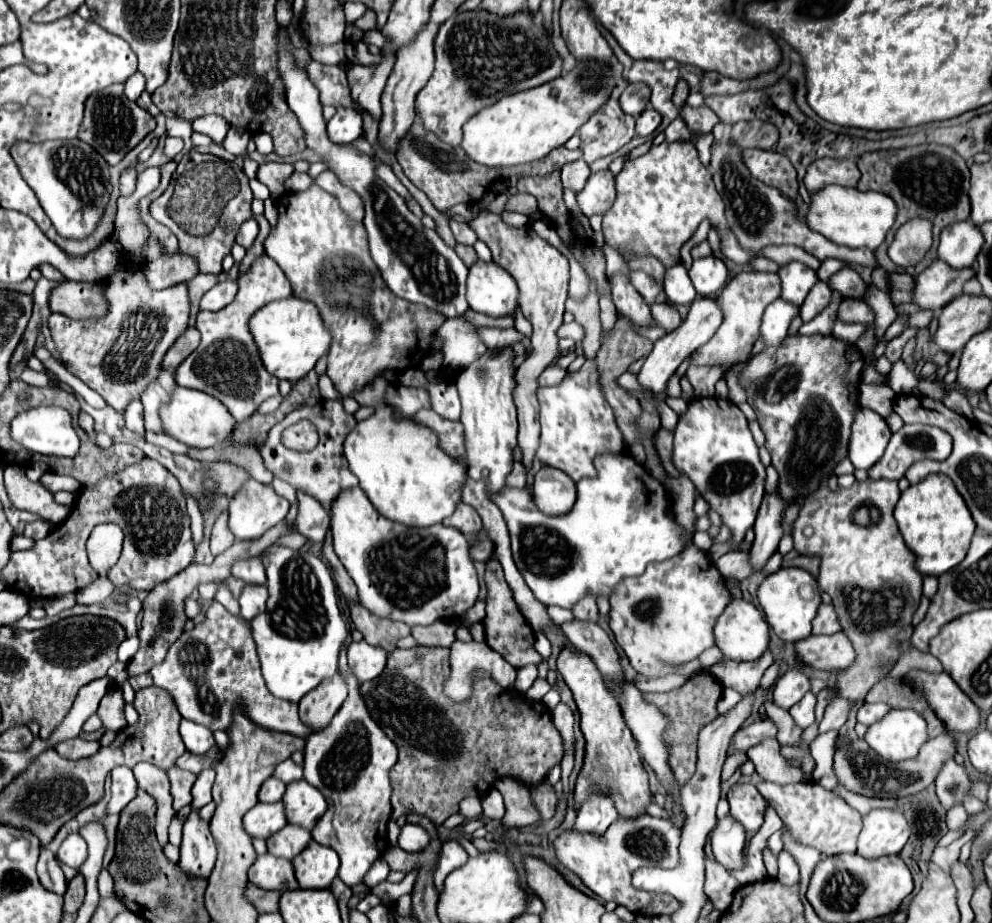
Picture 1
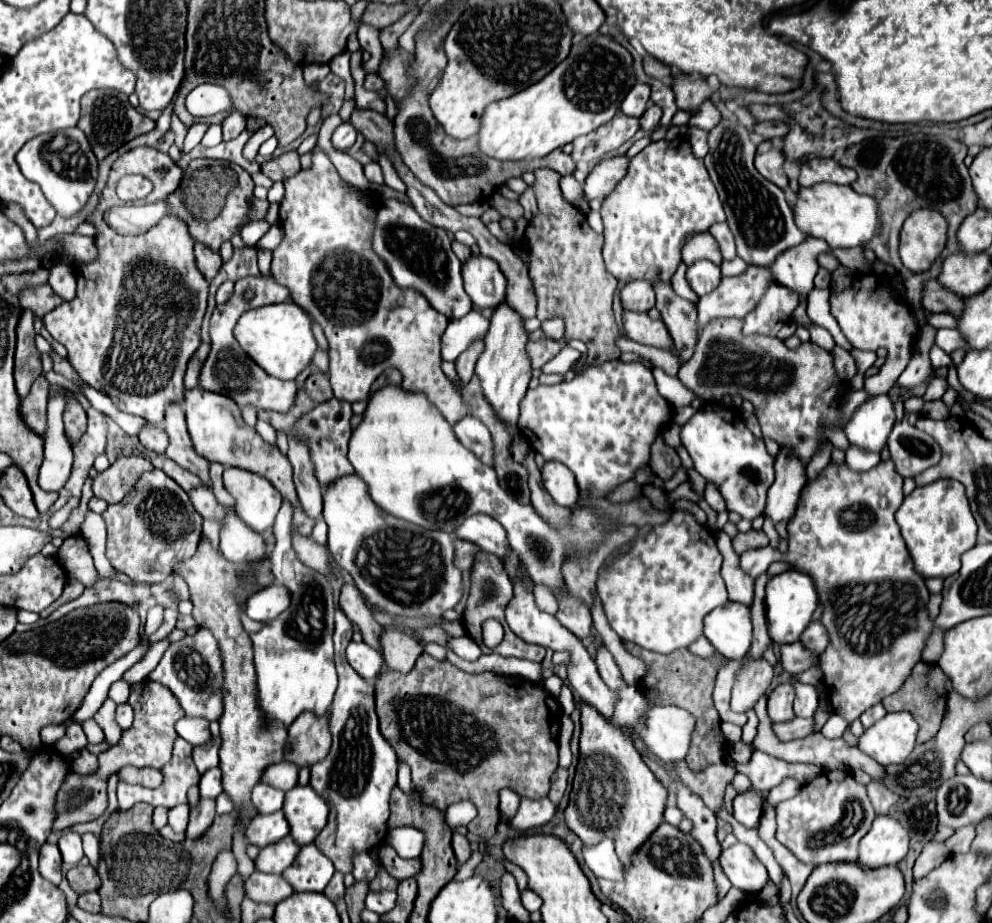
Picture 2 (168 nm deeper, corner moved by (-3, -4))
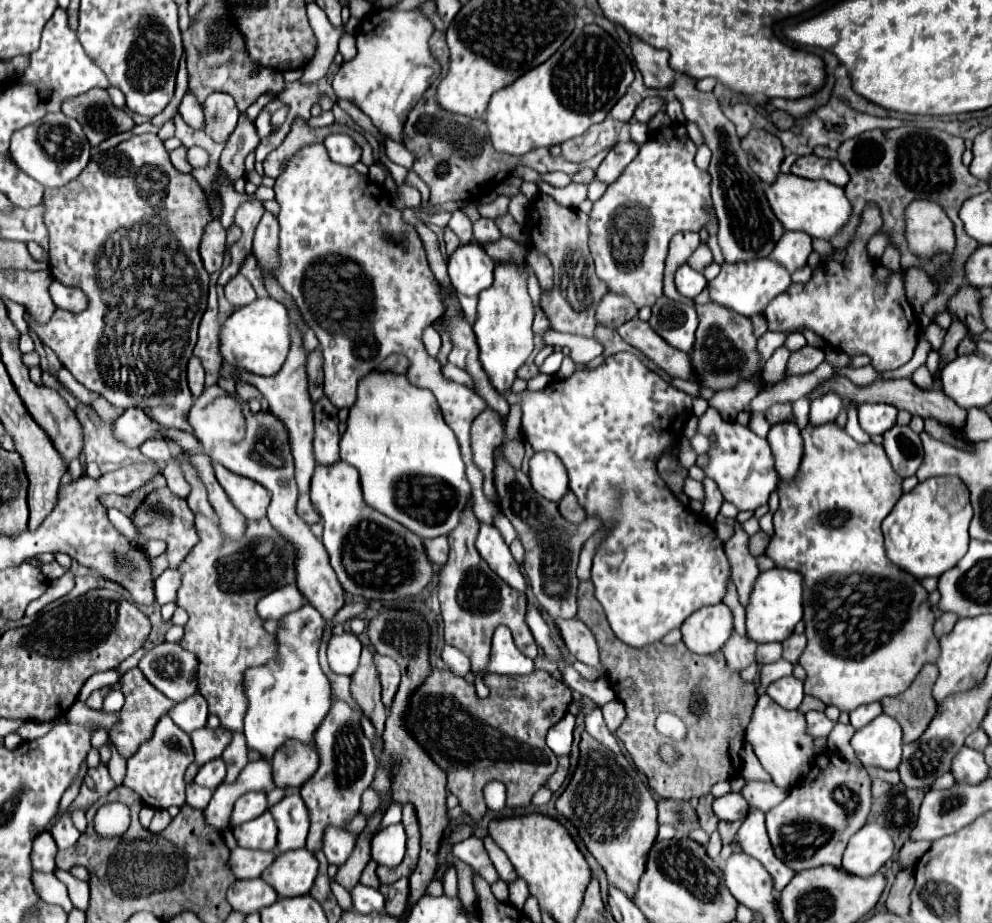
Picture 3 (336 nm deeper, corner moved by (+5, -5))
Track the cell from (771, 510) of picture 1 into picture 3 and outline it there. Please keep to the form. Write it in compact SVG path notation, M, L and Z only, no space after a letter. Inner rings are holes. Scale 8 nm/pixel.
M782 422L770 428L768 432L768 444L774 454L774 466L778 472L778 478L782 482L790 482L802 460L802 438L800 428L794 422Z

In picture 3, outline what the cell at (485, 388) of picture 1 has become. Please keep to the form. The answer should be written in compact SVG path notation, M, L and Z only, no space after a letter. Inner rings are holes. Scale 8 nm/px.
M496 264L494 284L478 296L478 318L474 324L474 334L480 348L480 362L490 378L490 384L500 394L508 394L512 390L512 384L518 378L518 368L534 350L534 310L526 290L526 280L528 276L524 270L512 264Z

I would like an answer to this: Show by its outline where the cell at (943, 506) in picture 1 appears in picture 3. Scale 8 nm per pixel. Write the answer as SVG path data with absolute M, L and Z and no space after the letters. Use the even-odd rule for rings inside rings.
M928 478L896 502L892 512L882 522L882 532L886 538L888 558L910 572L914 578L922 580L928 576L940 576L966 554L968 550L968 524L972 518L972 506L968 500L968 490L958 478Z

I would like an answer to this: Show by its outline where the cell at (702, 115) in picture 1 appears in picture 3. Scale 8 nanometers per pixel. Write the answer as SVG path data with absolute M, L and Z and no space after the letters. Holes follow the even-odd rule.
M632 38L632 54L648 88L662 88L662 90L672 88L672 82L676 80L678 74L670 68L668 50L658 50L654 46L644 44L638 38Z

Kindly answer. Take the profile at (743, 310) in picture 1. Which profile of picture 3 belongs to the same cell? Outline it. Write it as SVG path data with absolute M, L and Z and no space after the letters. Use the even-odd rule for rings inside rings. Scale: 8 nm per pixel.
M868 204L862 218L864 218L864 222L860 224L856 240L852 242L850 248L836 250L834 256L830 256L826 262L820 262L820 266L814 270L810 282L792 284L784 294L776 296L766 306L762 316L768 322L768 330L796 332L800 326L806 326L808 330L816 332L826 342L830 342L832 346L840 348L846 354L866 354L866 356L870 356L872 358L870 364L876 370L886 372L886 370L896 370L896 368L904 366L906 362L910 362L910 358L914 356L914 348L918 344L916 336L918 336L920 326L918 326L918 320L916 320L916 314L914 314L912 306L906 300L902 272L892 272L892 270L884 268L882 264L874 262L866 252L868 238L872 234L876 234L878 228L882 226L880 210L874 204Z

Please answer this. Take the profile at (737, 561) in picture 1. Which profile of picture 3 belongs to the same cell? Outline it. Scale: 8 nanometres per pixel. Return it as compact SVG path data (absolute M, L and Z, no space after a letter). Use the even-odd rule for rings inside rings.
M826 422L822 426L808 424L802 430L802 440L804 440L804 456L802 456L802 464L800 464L796 478L788 484L780 482L780 486L778 486L780 508L774 514L774 538L770 540L764 554L768 558L772 558L778 568L796 570L804 576L804 622L806 622L808 646L806 646L806 650L798 662L808 674L808 678L804 682L804 692L820 698L826 706L836 706L840 712L852 712L862 704L880 702L886 696L902 694L912 684L912 680L916 678L916 674L920 672L924 662L934 662L938 658L938 640L934 638L934 632L932 632L934 612L930 610L928 592L922 588L920 580L916 580L912 574L904 572L894 562L890 562L890 558L886 556L886 550L884 550L884 536L880 530L880 522L888 516L888 512L894 508L894 504L902 496L902 486L900 486L902 478L892 470L892 464L888 462L884 448L876 446L872 442L868 442L868 446L856 444L846 432L842 432L842 428L836 422Z

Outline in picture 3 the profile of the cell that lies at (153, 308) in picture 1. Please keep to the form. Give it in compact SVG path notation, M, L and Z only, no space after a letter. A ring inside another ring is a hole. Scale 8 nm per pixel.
M142 134L142 136L132 136L130 140L118 144L116 148L108 150L108 152L98 152L90 158L88 166L84 168L84 172L70 182L64 188L56 188L56 190L46 190L44 194L44 204L46 204L46 214L44 214L44 222L48 226L50 232L50 274L54 276L54 280L62 282L64 286L76 286L80 288L86 296L88 296L88 308L74 314L62 308L56 308L56 312L52 314L50 322L46 324L38 324L34 322L30 316L26 316L26 322L30 326L30 330L42 340L42 344L46 344L48 348L52 348L56 352L56 356L60 358L62 366L70 370L70 374L84 384L88 390L98 392L102 398L106 398L112 406L128 410L128 408L142 408L154 422L166 426L166 428L178 428L178 430L186 430L192 432L186 416L188 410L192 406L192 394L188 390L186 384L186 364L192 356L192 350L196 346L198 340L198 324L200 318L206 310L206 300L208 300L208 282L210 276L202 266L200 254L198 254L198 244L204 232L204 226L212 220L208 206L204 202L204 192L200 188L200 184L190 176L190 174L180 174L174 170L168 152L162 144L162 140L156 134ZM98 280L114 280L112 284L112 298L110 294L100 286Z

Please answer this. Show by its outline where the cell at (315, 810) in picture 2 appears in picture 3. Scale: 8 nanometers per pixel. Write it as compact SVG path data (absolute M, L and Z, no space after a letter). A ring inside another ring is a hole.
M288 792L278 804L270 808L278 824L278 846L276 852L288 852L296 848L304 848L308 828L310 828L310 814L304 806L304 800L298 792Z

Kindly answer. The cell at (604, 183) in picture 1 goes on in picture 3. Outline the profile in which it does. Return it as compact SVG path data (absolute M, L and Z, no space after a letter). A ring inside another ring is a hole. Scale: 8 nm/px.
M632 140L628 142L618 142L602 160L602 164L596 170L596 180L604 182L604 184L612 184L622 170L636 158L638 154L638 144L634 144Z

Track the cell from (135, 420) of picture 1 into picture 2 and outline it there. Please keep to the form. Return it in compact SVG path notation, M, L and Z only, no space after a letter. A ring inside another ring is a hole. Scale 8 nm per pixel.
M148 425L146 429L142 429L138 437L140 437L140 443L152 453L164 453L168 447L168 435L158 425Z

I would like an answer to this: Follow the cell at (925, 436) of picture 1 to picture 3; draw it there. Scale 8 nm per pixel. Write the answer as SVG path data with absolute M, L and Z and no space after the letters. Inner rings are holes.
M892 426L888 432L884 432L884 450L894 466L894 472L900 478L914 476L916 470L922 464L924 450L920 436L912 432L908 426Z

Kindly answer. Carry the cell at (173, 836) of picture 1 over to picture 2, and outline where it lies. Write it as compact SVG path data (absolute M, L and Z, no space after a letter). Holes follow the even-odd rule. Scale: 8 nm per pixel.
M176 805L176 807L172 807L168 811L168 825L174 831L184 831L186 825L188 825L188 811L190 811L188 805Z

